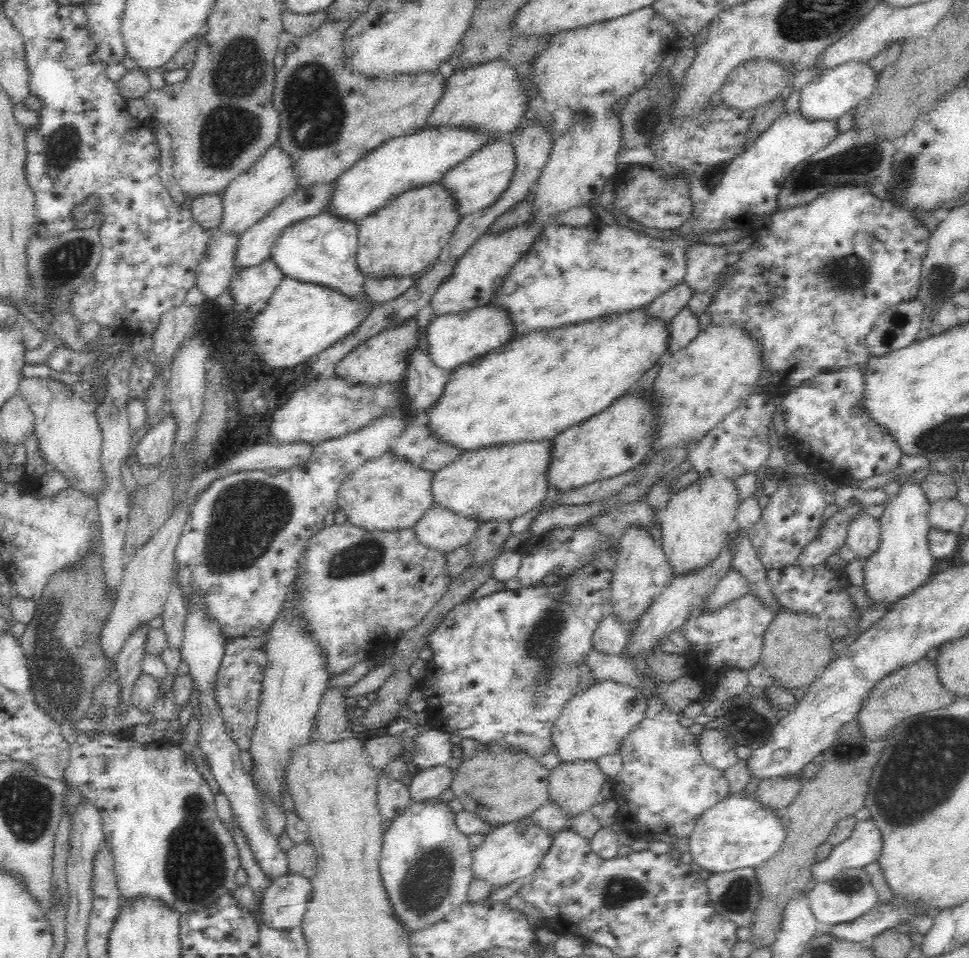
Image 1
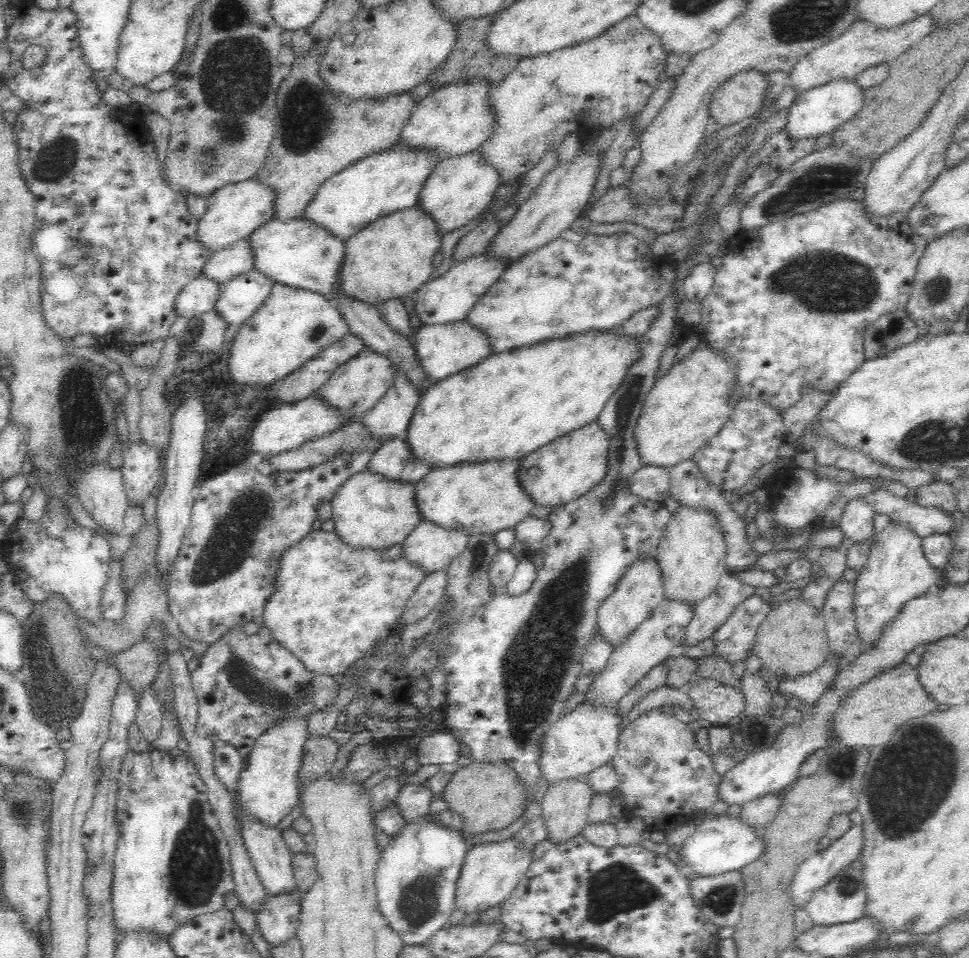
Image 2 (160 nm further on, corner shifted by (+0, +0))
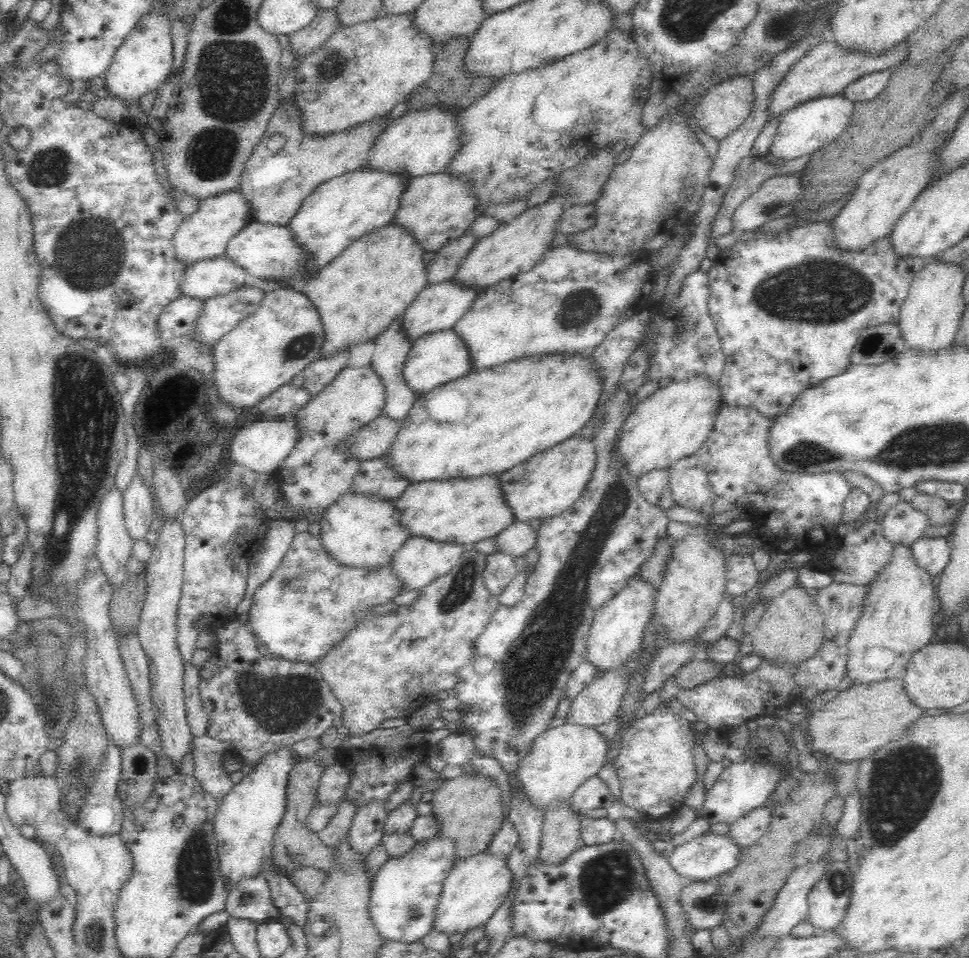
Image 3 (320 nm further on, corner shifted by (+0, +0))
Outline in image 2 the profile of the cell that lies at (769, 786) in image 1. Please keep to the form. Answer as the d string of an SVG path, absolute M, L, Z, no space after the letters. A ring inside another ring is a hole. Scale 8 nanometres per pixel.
M782 792L766 793L742 805L740 817L754 827L764 827L774 820L783 800Z

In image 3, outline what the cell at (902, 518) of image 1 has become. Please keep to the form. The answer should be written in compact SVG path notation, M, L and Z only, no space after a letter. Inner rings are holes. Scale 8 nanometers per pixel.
M894 543L888 560L865 584L860 616L847 642L846 675L851 684L902 677L912 655L934 634L934 587L937 576L918 564L912 545Z

